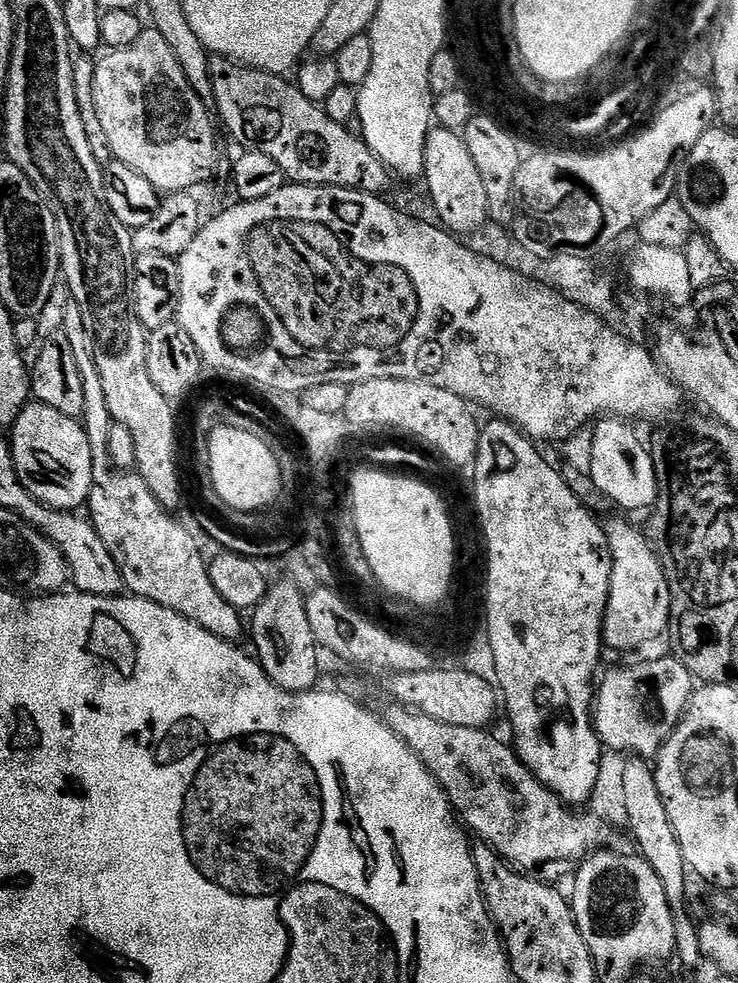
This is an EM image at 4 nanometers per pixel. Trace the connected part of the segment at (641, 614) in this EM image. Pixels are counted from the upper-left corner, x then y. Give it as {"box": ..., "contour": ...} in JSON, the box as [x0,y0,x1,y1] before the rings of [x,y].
{"box":[602,520,671,648],"contour":[[[612,520],[606,524],[608,554],[612,557],[608,604],[602,619],[602,640],[612,648],[636,648],[652,642],[668,627],[671,592],[657,549],[632,524]]]}

